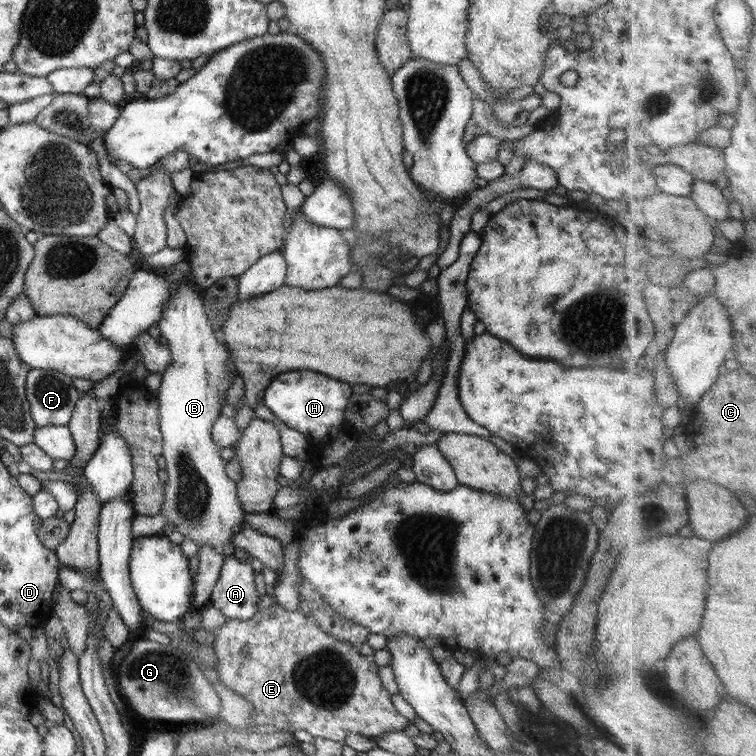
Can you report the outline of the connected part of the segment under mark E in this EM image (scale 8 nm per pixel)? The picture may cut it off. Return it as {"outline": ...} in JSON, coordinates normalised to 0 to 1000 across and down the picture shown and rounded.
{"outline":[[[362,796],[356,803],[343,804],[328,821],[303,819],[278,836],[284,843],[280,857],[287,868],[287,881],[280,886],[302,913],[310,913],[336,931],[332,960],[354,958],[384,968],[405,966],[414,976],[455,984],[462,968],[499,976],[508,968],[529,968],[544,956],[524,940],[513,913],[500,896],[501,884],[491,869],[479,868],[478,860],[462,849],[431,839],[413,815],[405,816],[397,807],[378,807]]]}

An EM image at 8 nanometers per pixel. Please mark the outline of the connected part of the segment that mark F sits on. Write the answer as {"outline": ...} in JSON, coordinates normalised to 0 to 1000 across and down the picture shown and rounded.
{"outline":[[[40,488],[33,505],[38,544],[50,566],[58,563],[90,563],[95,544],[106,526],[106,519],[95,507],[97,500],[74,489]]]}

